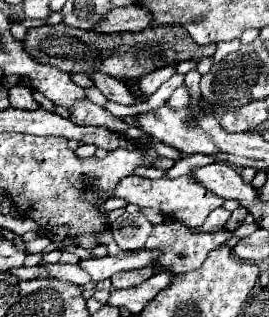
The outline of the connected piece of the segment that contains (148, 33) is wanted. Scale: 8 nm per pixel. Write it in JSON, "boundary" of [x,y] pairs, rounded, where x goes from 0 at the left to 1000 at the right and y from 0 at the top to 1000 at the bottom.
{"boundary":[[[238,76],[208,82],[149,82],[104,95],[89,126],[97,158],[156,202],[208,208],[230,227],[312,227],[312,233],[401,233],[431,252],[513,252],[602,208],[662,202],[677,189],[743,196],[751,183],[781,183],[803,164],[803,139],[736,145],[691,95],[669,82],[602,82],[602,88],[535,88],[520,101],[439,101],[439,107],[372,107],[320,101],[290,88],[260,88]]]}

